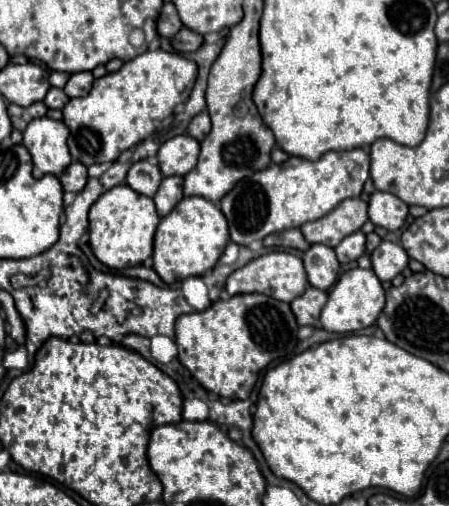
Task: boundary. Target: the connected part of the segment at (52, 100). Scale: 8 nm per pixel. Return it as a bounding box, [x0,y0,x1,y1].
[44,87,70,109]

